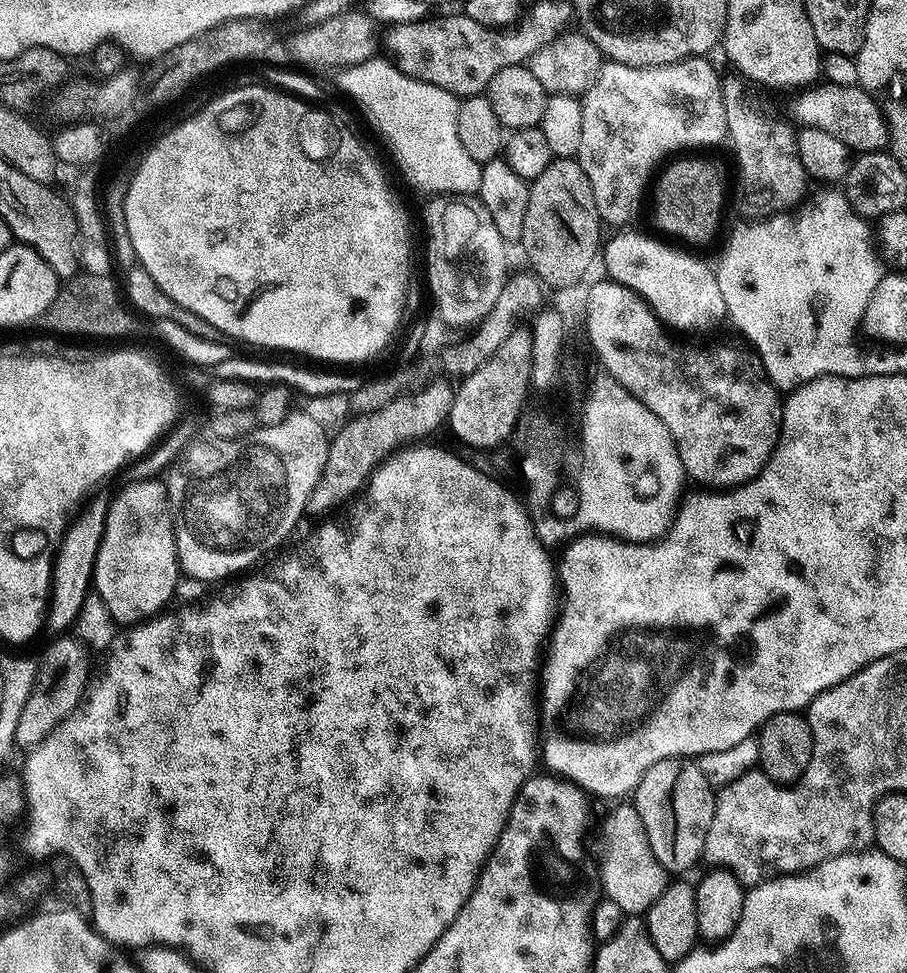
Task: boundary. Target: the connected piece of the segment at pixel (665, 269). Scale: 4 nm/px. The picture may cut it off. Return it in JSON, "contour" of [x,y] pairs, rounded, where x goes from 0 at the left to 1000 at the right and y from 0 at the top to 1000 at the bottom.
{"contour":[[[684,236],[680,243],[665,248],[664,271],[669,287],[702,300],[713,310],[728,332],[750,341],[781,341],[800,329],[800,310],[792,294],[792,286],[784,274],[781,275],[767,263],[762,263],[753,254],[740,255],[731,246],[709,243],[706,238]]]}

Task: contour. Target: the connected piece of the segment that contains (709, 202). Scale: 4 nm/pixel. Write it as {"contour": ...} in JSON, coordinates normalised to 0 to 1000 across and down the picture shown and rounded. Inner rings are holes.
{"contour":[[[759,158],[753,162],[742,163],[735,170],[738,173],[733,172],[722,182],[721,192],[717,197],[717,214],[719,210],[724,232],[733,238],[733,244],[746,243],[748,246],[755,247],[750,248],[755,252],[781,251],[788,245],[789,237],[794,234],[794,221],[798,218],[798,206],[800,210],[800,202],[805,197],[804,186],[803,189],[798,186],[797,171],[776,160],[779,159]]]}

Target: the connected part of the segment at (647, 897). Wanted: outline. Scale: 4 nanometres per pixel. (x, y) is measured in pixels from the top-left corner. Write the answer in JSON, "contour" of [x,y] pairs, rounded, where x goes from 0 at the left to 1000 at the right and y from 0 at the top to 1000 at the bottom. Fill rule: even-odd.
{"contour":[[[684,824],[666,839],[662,847],[662,856],[657,859],[657,880],[662,883],[662,909],[666,912],[665,920],[669,924],[681,927],[685,938],[710,939],[714,932],[730,919],[730,915],[739,908],[739,897],[721,882],[721,874],[717,874],[717,861],[712,861],[712,849],[708,849],[708,841],[703,837],[700,825]]]}

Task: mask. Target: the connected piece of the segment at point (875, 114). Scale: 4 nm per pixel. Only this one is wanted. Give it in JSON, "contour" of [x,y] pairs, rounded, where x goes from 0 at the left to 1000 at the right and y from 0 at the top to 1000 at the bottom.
{"contour":[[[906,84],[892,89],[881,99],[884,100],[878,105],[878,119],[883,123],[883,128],[920,138],[924,146],[928,146],[944,158],[968,156],[980,151],[979,122],[975,120],[966,102],[951,90],[942,86],[924,88],[916,84]]]}

